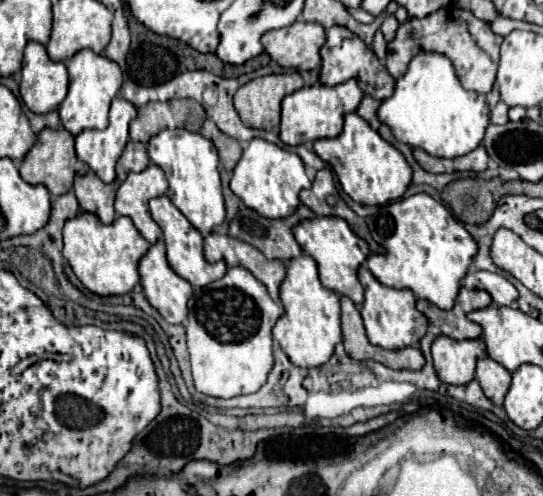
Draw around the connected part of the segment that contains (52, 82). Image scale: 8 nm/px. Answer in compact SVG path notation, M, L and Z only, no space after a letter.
M28 42L22 62L20 96L34 114L48 114L60 106L68 90L68 72L62 62L52 62L38 42Z

